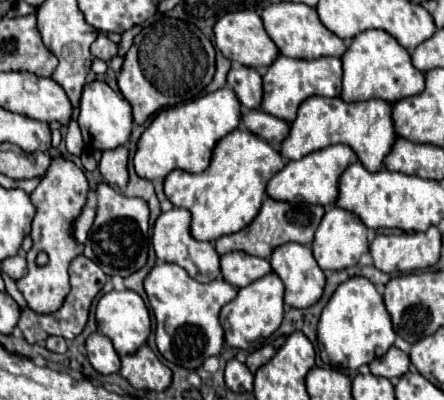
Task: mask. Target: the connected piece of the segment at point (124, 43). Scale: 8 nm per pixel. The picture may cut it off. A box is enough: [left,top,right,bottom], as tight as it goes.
[119,25,143,56]

